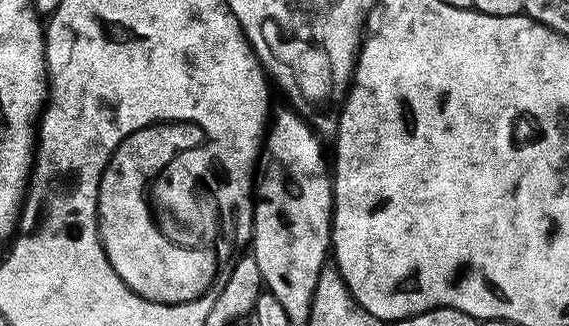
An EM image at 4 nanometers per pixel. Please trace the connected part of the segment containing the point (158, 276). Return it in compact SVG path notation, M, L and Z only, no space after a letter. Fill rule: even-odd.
M168 122L148 124L135 130L113 151L99 182L97 234L105 256L129 289L156 304L190 304L192 300L200 300L219 276L213 268L213 252L209 248L177 248L169 240L161 240L153 232L153 220L149 220L145 204L141 204L145 176L153 176L173 156L177 144L193 144L193 140L202 139L203 133L193 132L193 128L172 128Z

